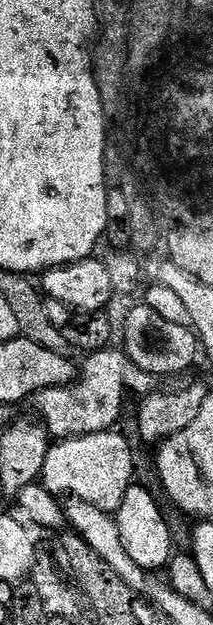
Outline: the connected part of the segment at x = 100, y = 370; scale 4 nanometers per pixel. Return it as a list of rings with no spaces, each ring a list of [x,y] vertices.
[[[108,346],[101,352],[90,353],[84,359],[87,361],[81,364],[75,383],[64,384],[61,388],[46,388],[38,393],[38,419],[56,441],[112,431],[118,425],[115,423],[123,416],[123,399],[127,392],[132,392],[135,398],[142,398],[156,391],[156,377],[128,360],[126,351],[114,352],[113,349]]]

